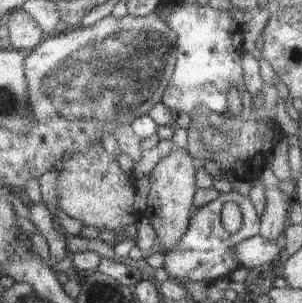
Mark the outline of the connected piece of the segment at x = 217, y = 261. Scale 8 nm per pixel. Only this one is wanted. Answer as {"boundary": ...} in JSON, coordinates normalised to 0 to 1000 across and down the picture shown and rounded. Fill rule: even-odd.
{"boundary":[[[772,630],[748,634],[748,640],[728,637],[715,663],[636,696],[626,752],[619,752],[599,799],[589,802],[589,815],[576,828],[543,838],[540,884],[556,901],[556,911],[573,917],[682,931],[685,941],[735,914],[762,914],[788,888],[788,878],[781,878],[778,805],[838,779],[854,779],[861,756],[864,710],[825,650]],[[748,667],[788,673],[801,696],[801,752],[788,766],[755,766],[732,729],[732,693]]]}

